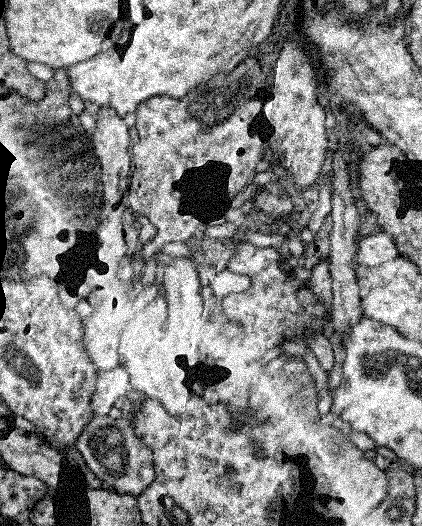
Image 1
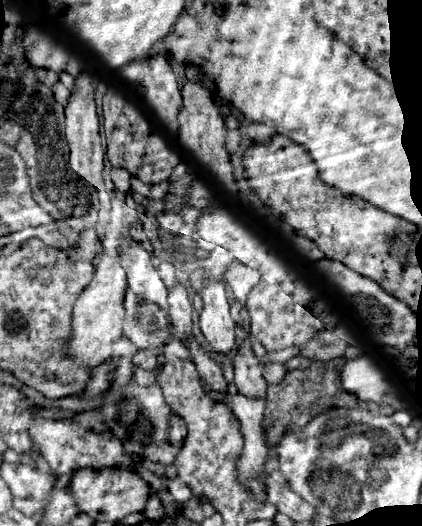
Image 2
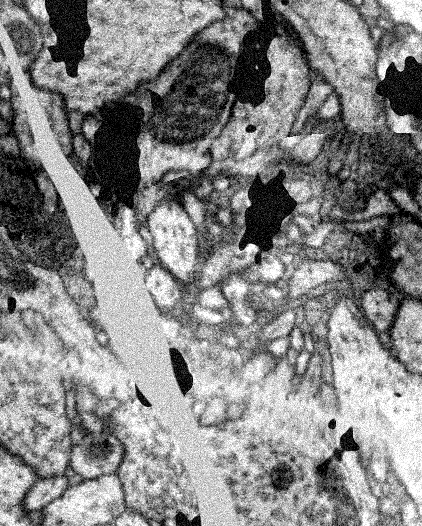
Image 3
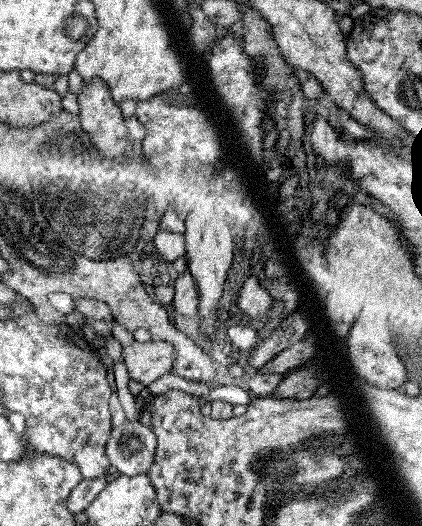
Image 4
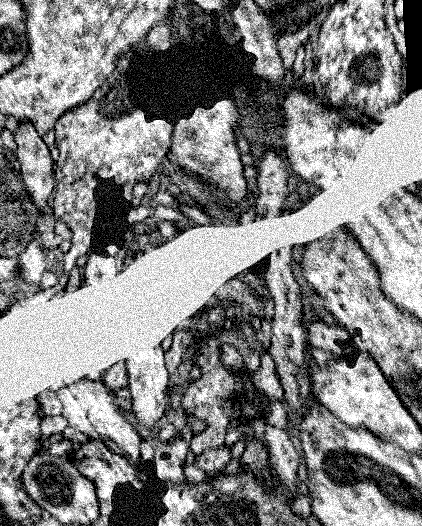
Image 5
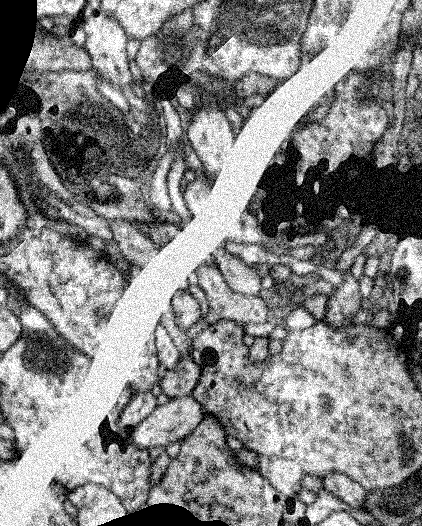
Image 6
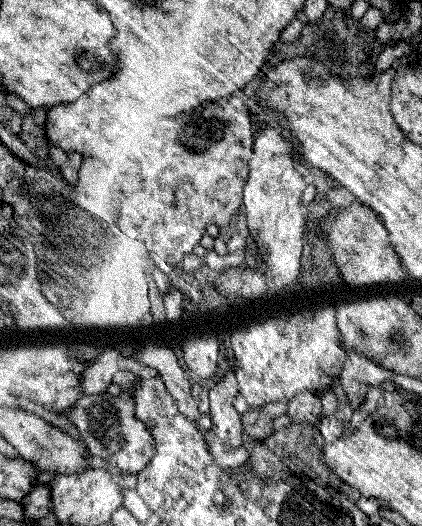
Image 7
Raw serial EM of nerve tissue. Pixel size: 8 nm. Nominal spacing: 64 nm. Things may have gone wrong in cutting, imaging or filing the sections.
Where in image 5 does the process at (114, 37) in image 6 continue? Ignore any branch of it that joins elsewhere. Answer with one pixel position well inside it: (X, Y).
(36, 157)

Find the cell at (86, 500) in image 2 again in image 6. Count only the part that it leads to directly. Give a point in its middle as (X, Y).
(173, 421)

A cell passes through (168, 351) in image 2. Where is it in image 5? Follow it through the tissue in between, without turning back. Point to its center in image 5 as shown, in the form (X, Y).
(52, 425)

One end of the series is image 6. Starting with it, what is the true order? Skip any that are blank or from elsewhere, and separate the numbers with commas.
6, 3, 4, 5, 1, 7, 2

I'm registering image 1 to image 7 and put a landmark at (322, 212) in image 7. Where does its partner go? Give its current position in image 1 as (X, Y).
(339, 145)

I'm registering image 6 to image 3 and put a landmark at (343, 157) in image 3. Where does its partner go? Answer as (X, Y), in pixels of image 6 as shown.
(410, 85)

